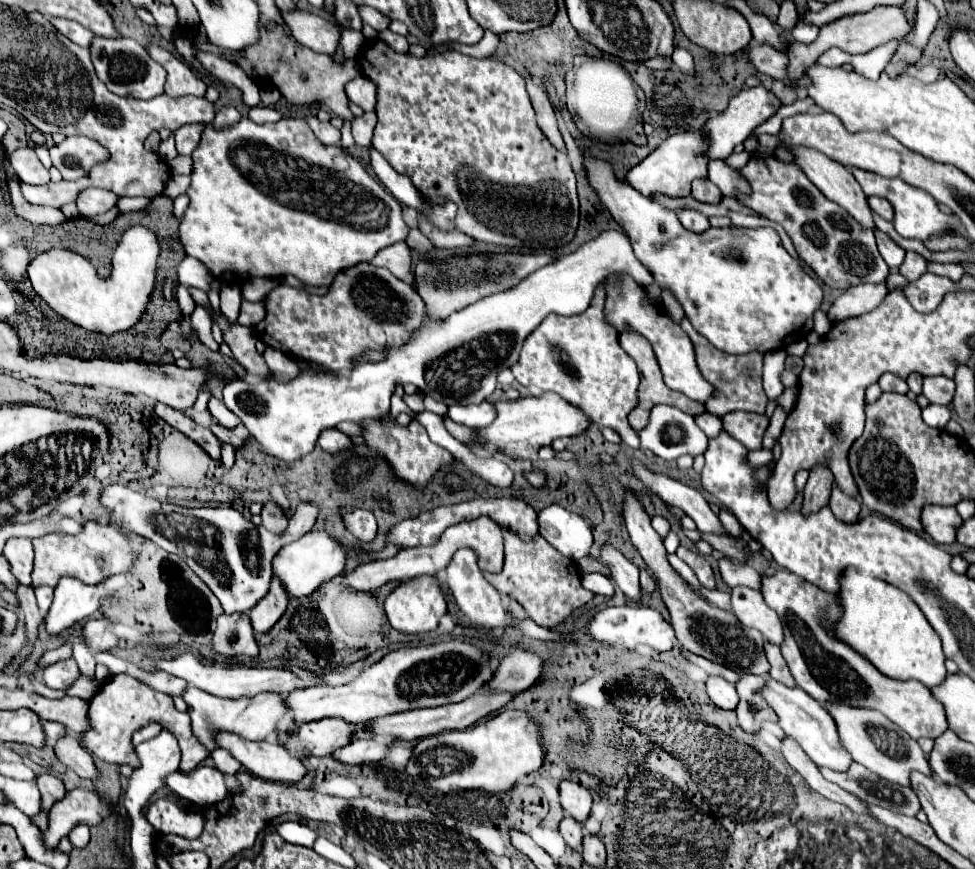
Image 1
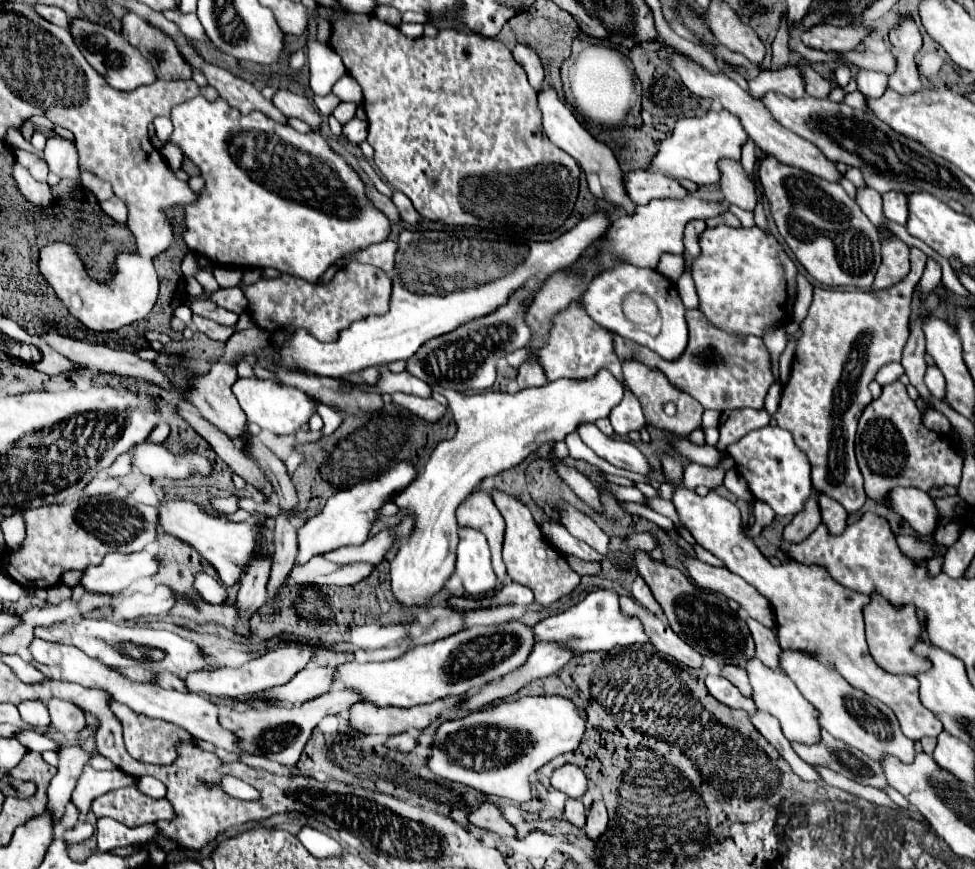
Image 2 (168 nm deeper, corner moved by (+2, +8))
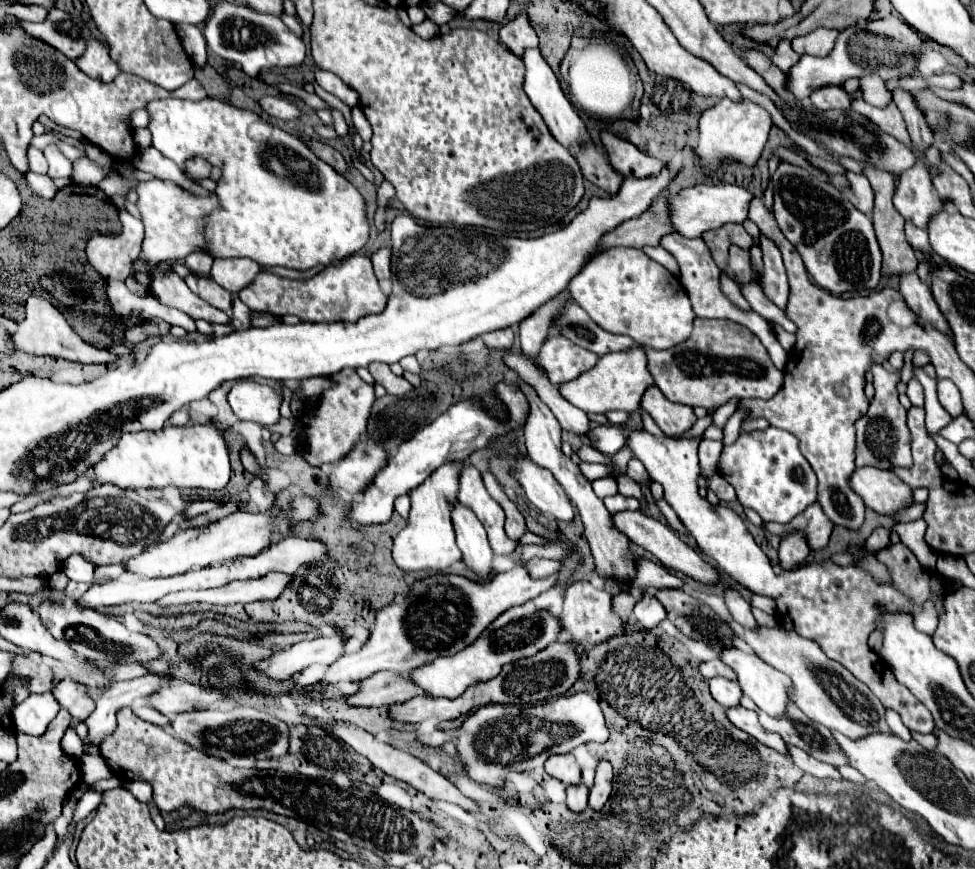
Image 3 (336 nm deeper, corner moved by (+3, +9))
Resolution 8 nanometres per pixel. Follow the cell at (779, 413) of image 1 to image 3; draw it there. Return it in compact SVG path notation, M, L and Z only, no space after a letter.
M770 426L766 430L754 430L754 432L740 434L732 446L722 450L720 474L724 476L726 482L730 482L734 486L740 504L756 510L764 522L788 524L806 506L816 502L816 474L812 472L806 458L800 454L800 442L796 442L796 436L786 430L780 430L780 428Z

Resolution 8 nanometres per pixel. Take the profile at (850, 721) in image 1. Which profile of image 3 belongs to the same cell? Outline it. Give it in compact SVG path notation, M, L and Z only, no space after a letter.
M758 628L758 632L744 630L742 638L764 662L790 676L794 684L792 700L810 720L820 722L826 728L836 730L848 738L864 738L876 732L894 734L884 718L886 708L872 694L872 690L868 690L868 686L854 678L836 660L828 658L816 642L806 640L796 632L786 632L784 628Z

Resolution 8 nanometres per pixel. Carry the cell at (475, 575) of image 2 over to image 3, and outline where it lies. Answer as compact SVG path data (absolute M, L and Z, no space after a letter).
M456 504L452 512L452 524L456 530L456 544L462 552L464 564L476 576L488 576L492 572L492 548L486 538L486 530L472 510Z

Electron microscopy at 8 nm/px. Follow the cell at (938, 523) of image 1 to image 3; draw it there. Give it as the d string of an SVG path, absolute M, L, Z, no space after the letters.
M856 468L850 480L856 494L862 496L864 504L882 516L894 516L914 504L912 488L888 470L878 468Z

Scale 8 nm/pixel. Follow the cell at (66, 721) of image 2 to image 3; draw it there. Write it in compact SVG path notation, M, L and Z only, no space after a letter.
M64 678L60 684L56 684L52 694L58 700L58 704L62 708L66 708L70 712L70 716L78 722L84 722L94 710L92 698L86 692L80 692L72 678Z

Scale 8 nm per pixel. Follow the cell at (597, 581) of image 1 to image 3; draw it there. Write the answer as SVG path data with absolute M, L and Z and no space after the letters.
M578 580L572 586L568 586L566 596L564 596L564 610L558 618L560 618L562 632L566 632L570 636L568 640L580 642L580 646L596 646L600 642L606 642L608 638L614 638L614 636L634 634L634 632L644 630L636 624L630 626L628 622L620 622L620 618L616 618L616 614L612 614L610 594L604 592L600 586L594 586L588 580Z

